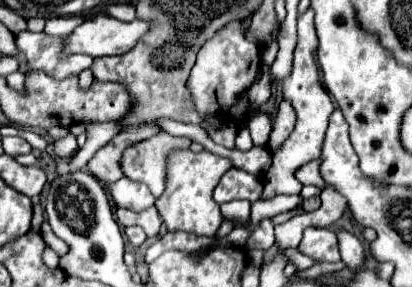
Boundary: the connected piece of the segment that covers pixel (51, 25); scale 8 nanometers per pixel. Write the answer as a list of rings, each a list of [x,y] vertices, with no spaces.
[[[53,16],[47,18],[45,30],[49,36],[67,36],[71,30],[75,30],[83,22],[83,16]]]

